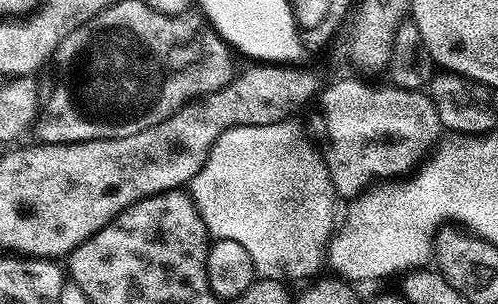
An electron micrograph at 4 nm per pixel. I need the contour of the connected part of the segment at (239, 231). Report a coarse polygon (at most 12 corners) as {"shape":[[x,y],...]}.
{"shape":[[293,119],[231,127],[187,189],[262,277],[326,260],[339,194]]}

